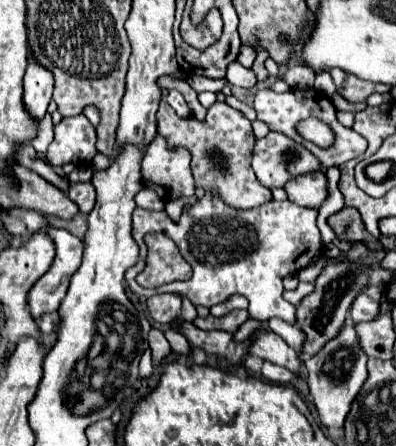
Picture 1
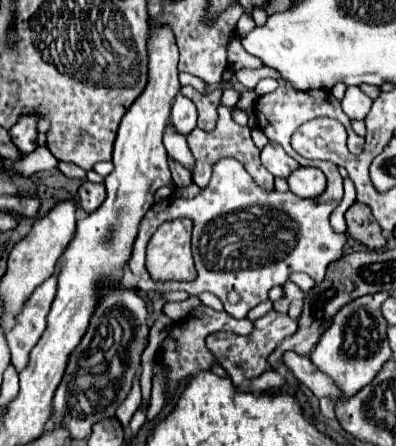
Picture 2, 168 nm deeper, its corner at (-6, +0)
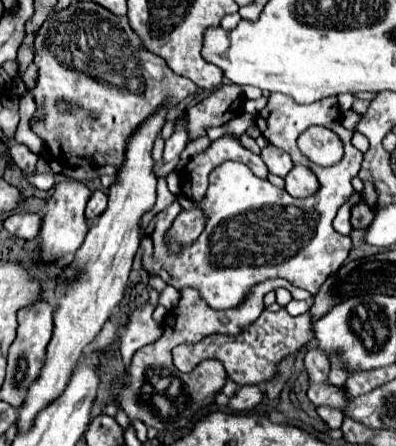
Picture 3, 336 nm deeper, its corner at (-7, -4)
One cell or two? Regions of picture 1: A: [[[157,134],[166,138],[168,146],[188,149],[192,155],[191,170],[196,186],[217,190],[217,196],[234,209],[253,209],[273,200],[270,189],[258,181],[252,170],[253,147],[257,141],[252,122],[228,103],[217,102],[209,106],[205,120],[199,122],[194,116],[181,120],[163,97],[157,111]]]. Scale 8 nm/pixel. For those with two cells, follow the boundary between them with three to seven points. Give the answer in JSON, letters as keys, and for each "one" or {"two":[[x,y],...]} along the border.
{"A":"one"}

